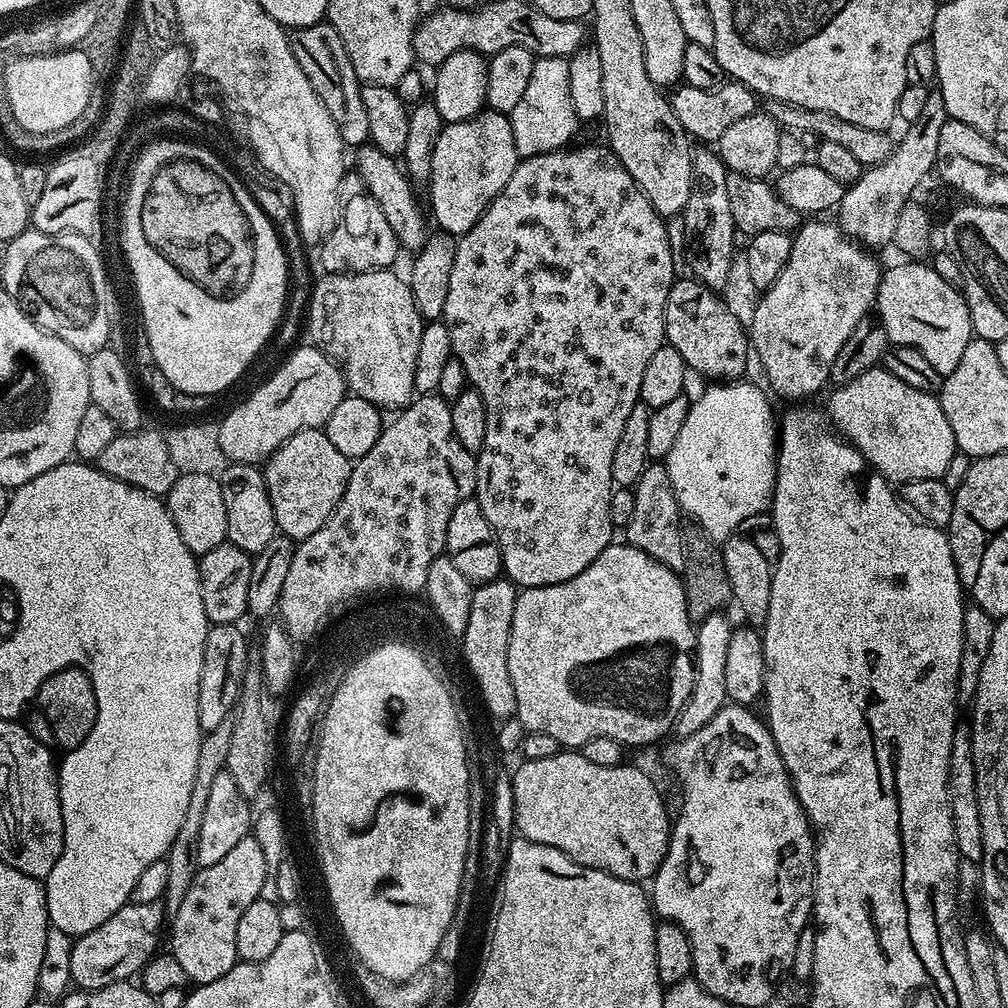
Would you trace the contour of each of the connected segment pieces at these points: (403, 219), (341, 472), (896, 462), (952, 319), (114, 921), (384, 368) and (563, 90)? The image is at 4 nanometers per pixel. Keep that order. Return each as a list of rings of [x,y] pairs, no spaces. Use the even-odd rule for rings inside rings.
[[[361,147],[355,156],[356,168],[360,171],[360,178],[365,184],[363,187],[368,195],[374,198],[374,202],[378,202],[382,215],[386,218],[386,223],[390,226],[390,230],[394,230],[397,245],[403,251],[405,248],[408,254],[419,252],[429,238],[430,224],[426,219],[425,209],[422,206],[420,209],[416,202],[416,192],[412,189],[413,181],[409,179],[403,167],[393,157],[382,154],[377,148]],[[424,216],[426,221],[424,221]]]
[[[303,428],[298,430],[274,454],[263,461],[262,471],[266,482],[266,494],[270,494],[270,506],[274,506],[274,522],[279,535],[289,536],[294,542],[310,538],[314,530],[318,530],[332,517],[336,507],[340,505],[340,499],[344,497],[344,491],[348,485],[348,479],[352,473],[353,461],[341,454],[330,438],[326,438],[323,428]]]
[[[883,366],[858,374],[854,382],[833,387],[826,415],[835,431],[855,446],[885,480],[903,486],[922,478],[941,479],[958,451],[954,430],[931,392],[914,390]]]
[[[924,262],[904,263],[908,264],[896,264],[893,268],[883,269],[874,305],[875,315],[893,345],[901,344],[918,350],[943,378],[952,373],[954,366],[958,366],[958,358],[962,358],[962,350],[966,350],[968,343],[974,339],[968,304],[964,300],[963,291],[955,283],[952,285],[946,277],[939,276],[932,268],[927,268]]]
[[[159,900],[126,903],[118,908],[106,922],[94,930],[75,937],[70,954],[72,984],[77,989],[101,988],[119,980],[132,980],[144,964],[157,955],[160,931],[166,928],[166,909]]]
[[[380,269],[378,271],[366,271],[355,273],[325,273],[315,281],[313,289],[309,297],[309,306],[306,310],[306,332],[309,332],[312,340],[311,343],[316,345],[320,351],[324,351],[334,360],[339,362],[344,373],[345,385],[347,389],[355,396],[362,397],[366,401],[371,402],[376,407],[386,410],[388,408],[396,408],[395,410],[403,409],[411,403],[415,388],[414,382],[414,367],[415,359],[418,356],[419,339],[422,336],[425,321],[418,314],[417,307],[414,305],[413,292],[410,290],[407,281],[398,276],[393,269]]]
[[[541,56],[534,62],[530,83],[526,86],[524,97],[510,113],[510,119],[514,130],[514,146],[521,158],[559,152],[573,143],[572,135],[576,132],[578,121],[574,105],[570,103],[570,74],[565,57]]]

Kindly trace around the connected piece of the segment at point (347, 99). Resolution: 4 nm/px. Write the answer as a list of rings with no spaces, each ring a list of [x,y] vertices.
[[[321,22],[314,26],[295,29],[289,35],[288,41],[294,50],[294,58],[298,58],[298,66],[302,66],[302,74],[306,74],[306,78],[310,78],[310,86],[314,86],[318,98],[322,98],[322,106],[326,106],[326,110],[330,110],[330,118],[334,118],[334,126],[338,126],[338,134],[342,134],[344,145],[352,150],[367,145],[369,143],[368,131],[370,125],[366,122],[366,106],[362,106],[360,79],[349,69],[348,55],[343,50],[331,52],[330,49],[324,48],[324,44],[339,45],[338,30],[334,30],[334,26],[330,23]]]

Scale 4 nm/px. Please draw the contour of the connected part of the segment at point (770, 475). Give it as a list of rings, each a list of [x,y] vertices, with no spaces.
[[[716,382],[701,394],[697,400],[693,399],[688,406],[686,414],[686,423],[682,426],[682,430],[678,433],[678,438],[674,442],[674,446],[670,449],[666,461],[666,467],[670,474],[670,482],[674,486],[674,494],[680,503],[681,513],[685,517],[695,520],[698,526],[702,526],[702,530],[706,530],[706,534],[711,540],[723,542],[737,531],[747,522],[751,516],[756,516],[760,511],[767,509],[772,502],[772,491],[776,485],[776,449],[778,447],[778,416],[772,413],[772,404],[764,397],[765,389],[759,388],[756,384],[744,384],[745,382]]]

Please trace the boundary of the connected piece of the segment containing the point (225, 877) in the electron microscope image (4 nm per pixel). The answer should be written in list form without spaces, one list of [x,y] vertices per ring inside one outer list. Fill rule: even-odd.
[[[252,834],[242,838],[214,866],[206,866],[197,871],[182,906],[171,917],[172,948],[170,954],[178,958],[182,970],[186,970],[193,985],[209,984],[214,978],[222,978],[237,964],[236,936],[238,921],[246,906],[260,899],[262,884],[266,879],[265,855]]]

